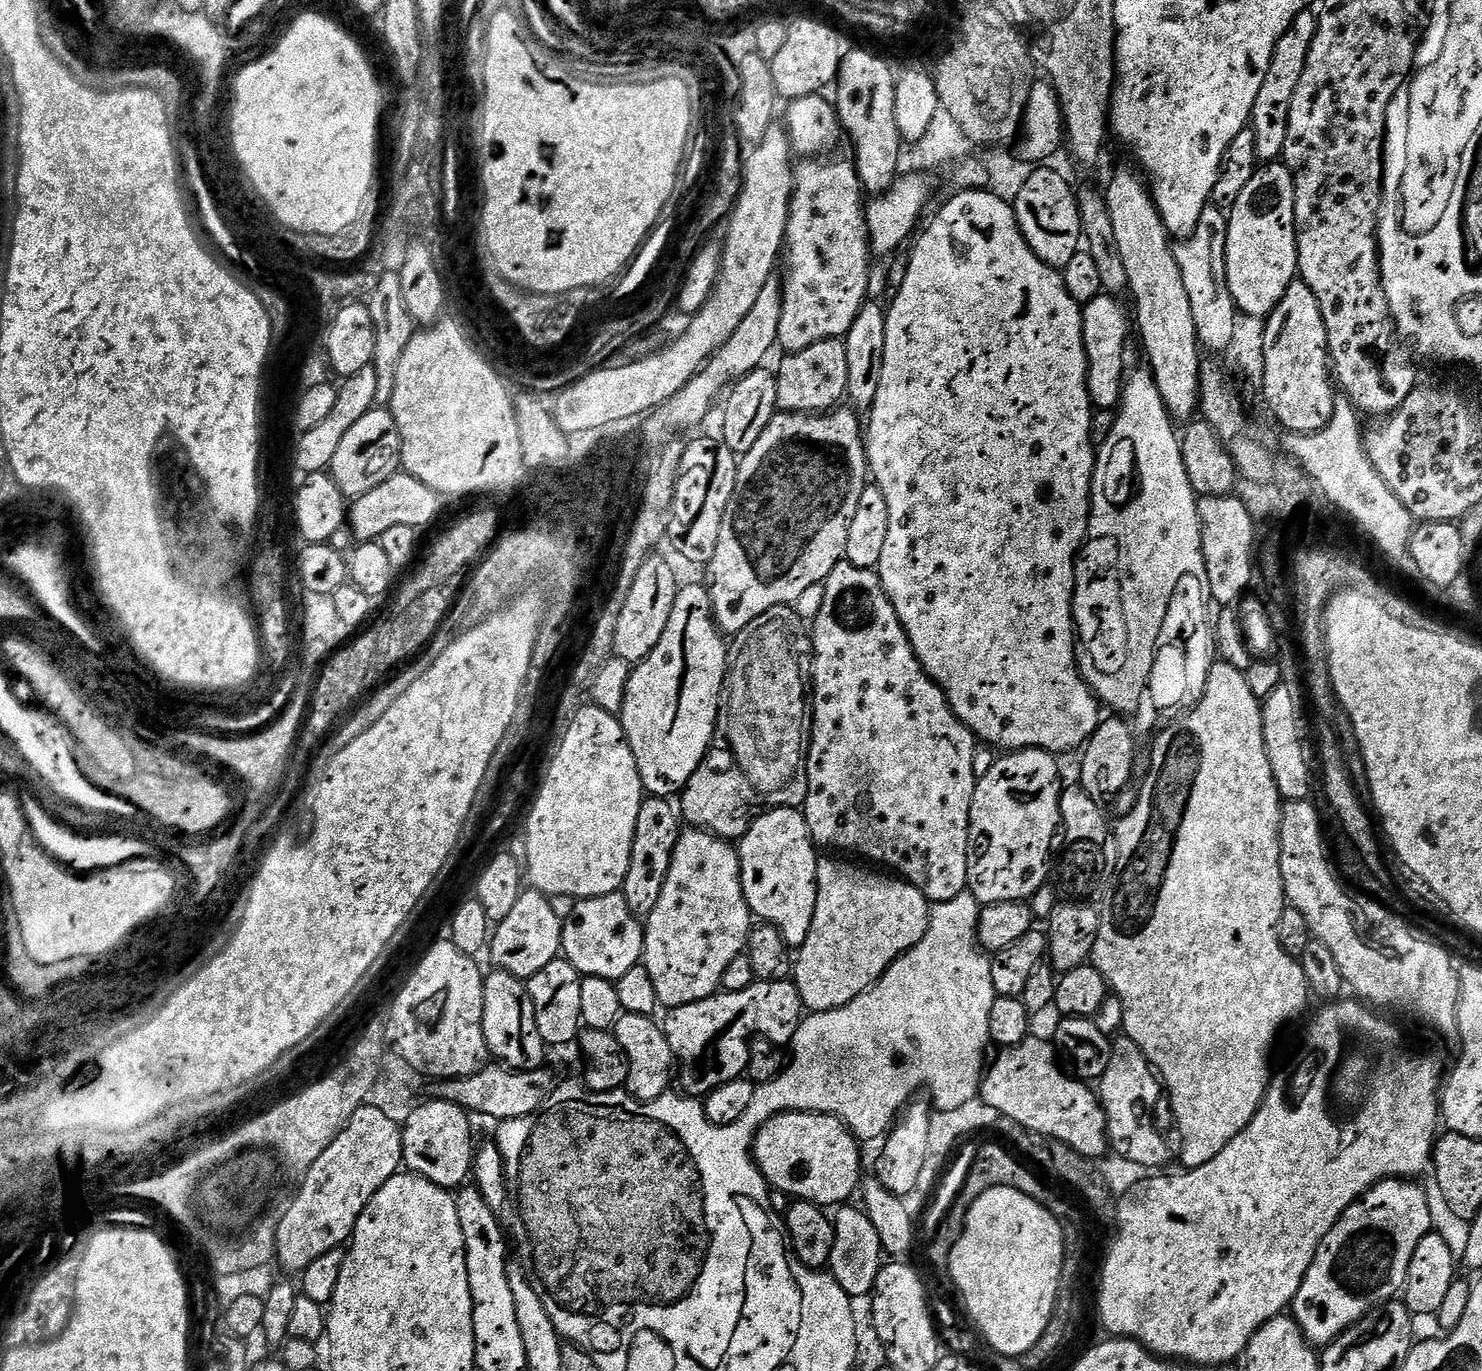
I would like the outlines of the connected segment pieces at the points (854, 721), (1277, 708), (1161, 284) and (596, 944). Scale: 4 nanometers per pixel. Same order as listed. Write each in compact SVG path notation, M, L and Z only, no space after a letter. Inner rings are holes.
M842 562L838 566L834 566L834 570L828 575L828 579L822 585L824 597L820 600L820 609L816 612L816 625L813 623L810 628L810 660L812 656L812 668L810 664L810 696L811 704L810 711L812 713L812 738L808 745L808 793L802 805L804 813L804 821L812 835L812 843L819 846L824 850L836 850L832 848L841 848L844 852L853 852L856 856L865 856L868 860L873 860L876 864L885 864L897 877L903 878L909 884L915 886L926 899L933 905L941 904L947 900L958 898L968 886L968 843L970 842L970 802L974 802L974 790L976 789L976 781L978 779L978 768L976 772L976 744L978 745L978 738L974 733L968 729L967 725L963 723L956 716L951 705L948 704L948 698L944 691L928 676L926 670L920 665L920 660L914 654L912 643L906 630L904 629L903 622L900 620L898 614L886 590L880 581L879 571L870 568L859 568L853 564Z
M1281 682L1278 690L1274 690L1274 694L1270 694L1262 702L1266 754L1270 758L1270 770L1274 774L1274 782L1278 786L1281 797L1285 801L1307 800L1313 795L1311 792L1314 736L1310 731L1310 708L1306 703L1305 689L1288 683Z
M1120 168L1116 177L1106 187L1106 199L1110 210L1110 222L1114 222L1114 242L1122 253L1122 263L1126 266L1128 292L1136 303L1134 308L1134 328L1140 331L1140 340L1148 351L1147 363L1156 378L1164 405L1173 418L1197 415L1200 407L1200 365L1202 363L1202 345L1196 336L1194 310L1190 310L1190 294L1186 294L1186 282L1182 282L1182 270L1176 261L1173 241L1168 235L1168 228L1160 217L1160 211L1153 198L1149 185L1136 177L1137 169Z
M620 892L595 896L573 903L572 913L566 916L560 939L563 959L569 960L580 975L597 976L613 982L622 978L626 970L641 963L644 955L644 924L626 906L626 898Z

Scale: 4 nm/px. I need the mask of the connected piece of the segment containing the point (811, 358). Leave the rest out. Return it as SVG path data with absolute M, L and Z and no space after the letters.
M843 339L814 342L812 346L789 352L783 358L785 360L781 362L780 368L775 369L778 386L776 403L783 411L819 414L837 407L847 397L850 369L846 367Z

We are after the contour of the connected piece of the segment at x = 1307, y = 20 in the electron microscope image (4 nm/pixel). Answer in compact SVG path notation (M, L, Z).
M1312 10L1298 14L1298 18L1290 22L1290 30L1286 30L1286 34L1278 38L1278 46L1274 46L1274 58L1270 58L1270 70L1266 70L1266 82L1262 82L1258 98L1254 98L1254 110L1250 121L1250 127L1254 130L1257 161L1276 162L1283 157L1286 130L1290 122L1290 106L1294 102L1294 90L1298 90L1302 70L1306 70L1306 58L1314 42L1317 19L1317 13Z

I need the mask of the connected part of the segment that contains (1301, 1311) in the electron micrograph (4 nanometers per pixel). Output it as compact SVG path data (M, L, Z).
M1408 1178L1379 1180L1365 1196L1355 1200L1345 1212L1340 1213L1340 1221L1326 1234L1326 1238L1322 1238L1322 1242L1314 1254L1314 1262L1310 1262L1310 1270L1306 1270L1302 1286L1298 1288L1298 1294L1292 1299L1290 1305L1291 1315L1294 1317L1296 1325L1304 1331L1304 1336L1308 1339L1309 1344L1313 1346L1333 1344L1347 1328L1352 1328L1363 1316L1370 1315L1373 1310L1379 1308L1382 1304L1395 1301L1403 1293L1406 1274L1410 1270L1410 1258L1414 1258L1414 1250L1418 1250L1418 1242L1422 1242L1422 1238L1426 1238L1426 1234L1433 1231L1434 1228L1434 1224L1432 1224L1432 1204L1428 1201L1427 1194L1416 1184L1419 1183Z

